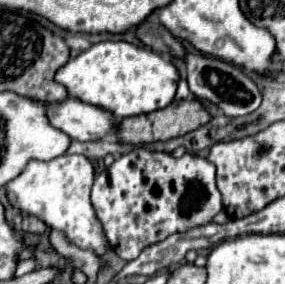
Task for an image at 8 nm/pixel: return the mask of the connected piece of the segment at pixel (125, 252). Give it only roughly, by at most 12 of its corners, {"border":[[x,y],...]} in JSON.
{"border":[[134,148],[92,204],[126,262],[224,208],[214,164]]}

